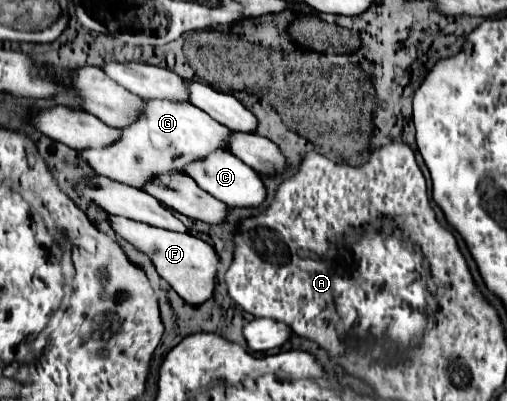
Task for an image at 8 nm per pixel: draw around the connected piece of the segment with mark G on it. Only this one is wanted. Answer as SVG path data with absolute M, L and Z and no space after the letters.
M143 99L143 109L135 117L133 125L121 129L121 137L107 145L105 149L77 149L89 167L107 175L115 181L127 183L131 187L141 189L143 183L159 177L165 171L179 171L189 161L201 159L215 149L225 149L225 141L229 137L229 129L215 119L211 119L205 111L193 107L187 101L149 101Z

